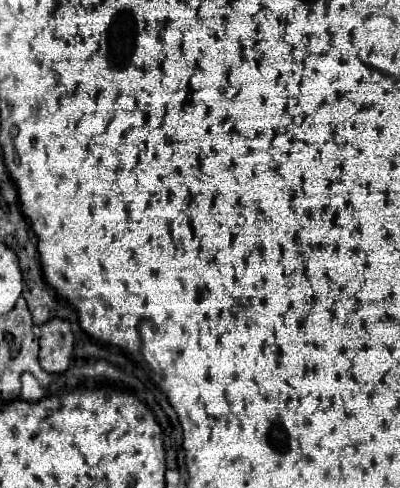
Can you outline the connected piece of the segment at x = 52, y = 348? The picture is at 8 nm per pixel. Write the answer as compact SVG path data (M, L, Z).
M53 317L41 325L39 361L49 373L63 373L73 351L73 333L67 319Z

